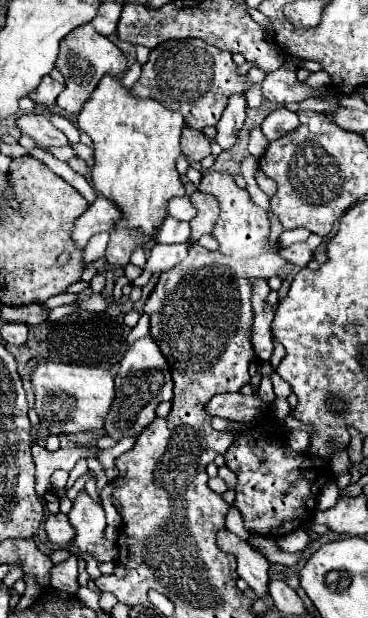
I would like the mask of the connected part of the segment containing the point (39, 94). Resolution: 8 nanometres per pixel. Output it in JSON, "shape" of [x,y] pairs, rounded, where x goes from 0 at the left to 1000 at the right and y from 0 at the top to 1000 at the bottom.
{"shape":[[[122,121],[106,134],[106,141],[95,147],[84,147],[79,160],[90,160],[95,167],[117,167],[117,170],[144,170],[155,154],[171,147],[171,138],[144,131],[133,121]]]}

